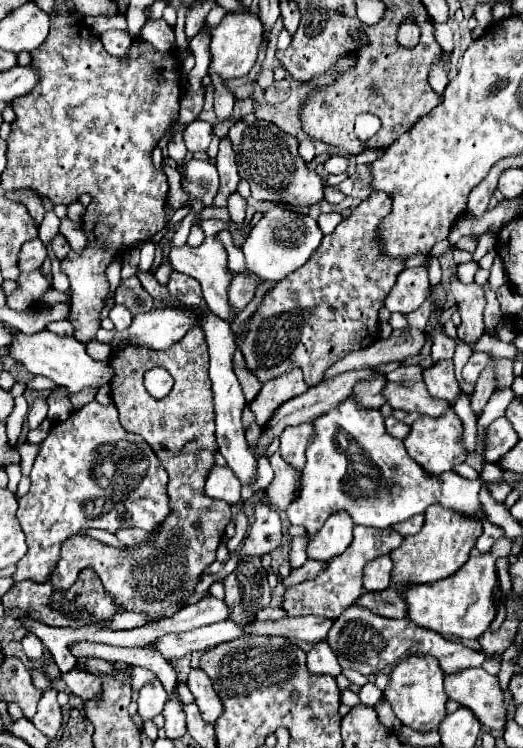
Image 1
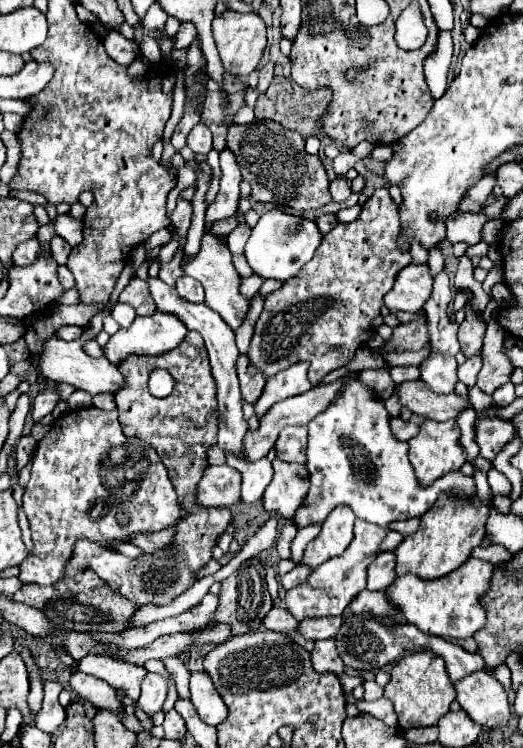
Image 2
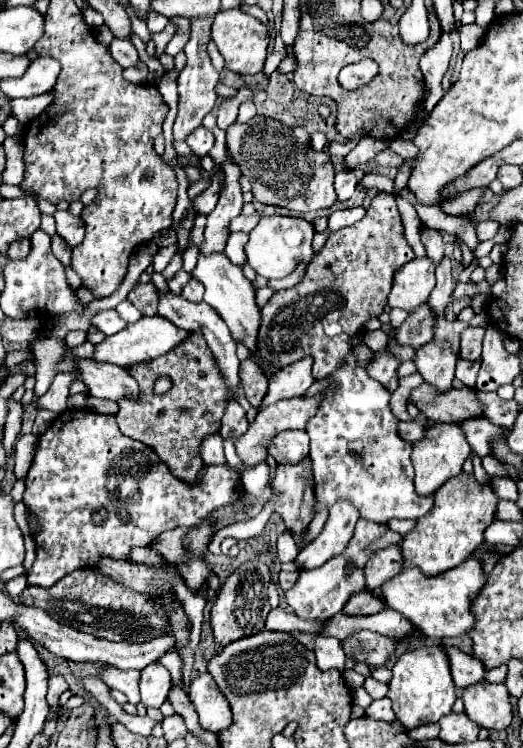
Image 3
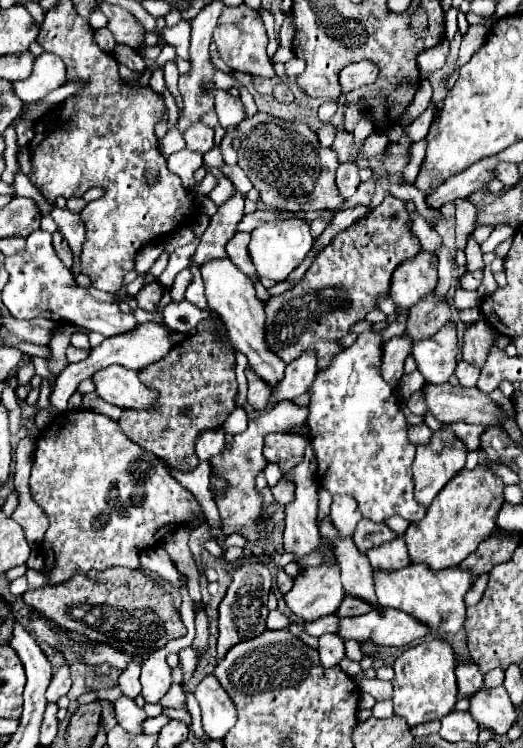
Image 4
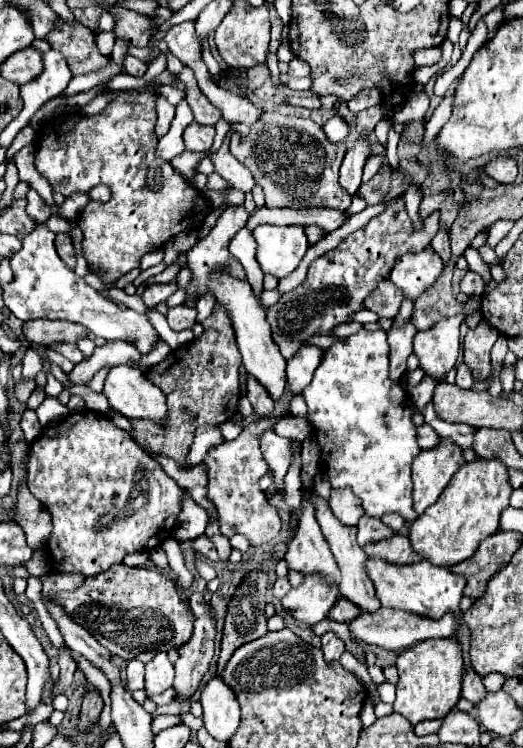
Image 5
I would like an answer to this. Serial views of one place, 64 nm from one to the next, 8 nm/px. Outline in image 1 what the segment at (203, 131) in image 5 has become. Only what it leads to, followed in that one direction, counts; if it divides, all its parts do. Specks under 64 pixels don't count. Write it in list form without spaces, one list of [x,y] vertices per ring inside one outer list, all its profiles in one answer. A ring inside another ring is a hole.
[[[194,120],[192,124],[188,124],[188,128],[182,132],[182,138],[184,138],[184,144],[186,144],[188,152],[206,150],[208,144],[210,144],[210,132],[212,132],[210,122]]]

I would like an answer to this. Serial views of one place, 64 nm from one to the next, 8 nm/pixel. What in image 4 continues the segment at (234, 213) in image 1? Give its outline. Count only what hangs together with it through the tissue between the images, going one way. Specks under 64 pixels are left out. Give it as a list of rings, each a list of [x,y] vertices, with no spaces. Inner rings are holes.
[[[236,234],[226,244],[226,252],[228,252],[228,258],[232,260],[232,264],[236,264],[246,276],[256,276],[256,270],[248,256],[248,242],[250,242],[250,234]]]

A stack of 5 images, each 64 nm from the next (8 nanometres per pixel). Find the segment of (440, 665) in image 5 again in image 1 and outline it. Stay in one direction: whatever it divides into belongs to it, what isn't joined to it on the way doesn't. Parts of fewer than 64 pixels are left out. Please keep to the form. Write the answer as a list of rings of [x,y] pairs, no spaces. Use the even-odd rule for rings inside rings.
[[[408,656],[400,660],[390,674],[390,682],[384,690],[386,700],[390,702],[394,714],[400,718],[404,726],[410,726],[418,732],[430,732],[440,726],[446,718],[446,692],[444,692],[444,672],[432,656]]]

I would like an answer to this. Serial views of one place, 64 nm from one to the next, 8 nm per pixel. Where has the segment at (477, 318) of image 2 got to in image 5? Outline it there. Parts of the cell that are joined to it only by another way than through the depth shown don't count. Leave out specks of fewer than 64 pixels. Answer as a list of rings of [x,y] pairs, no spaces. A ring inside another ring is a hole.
[[[485,320],[474,329],[469,329],[464,336],[464,362],[472,368],[474,380],[486,380],[490,374],[490,350],[500,334]]]

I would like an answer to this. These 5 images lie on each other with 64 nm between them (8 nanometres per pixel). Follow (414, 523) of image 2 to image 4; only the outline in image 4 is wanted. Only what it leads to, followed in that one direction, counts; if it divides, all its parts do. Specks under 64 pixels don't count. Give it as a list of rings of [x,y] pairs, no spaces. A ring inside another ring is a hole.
[[[392,516],[392,518],[386,520],[386,526],[388,526],[390,530],[394,530],[396,534],[402,536],[410,524],[408,524],[408,520],[404,520],[404,518],[400,518],[400,516]]]

